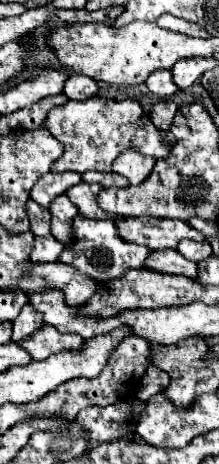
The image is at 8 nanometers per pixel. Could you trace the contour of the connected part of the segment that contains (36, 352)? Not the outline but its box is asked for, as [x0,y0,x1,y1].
[20,325,84,361]

